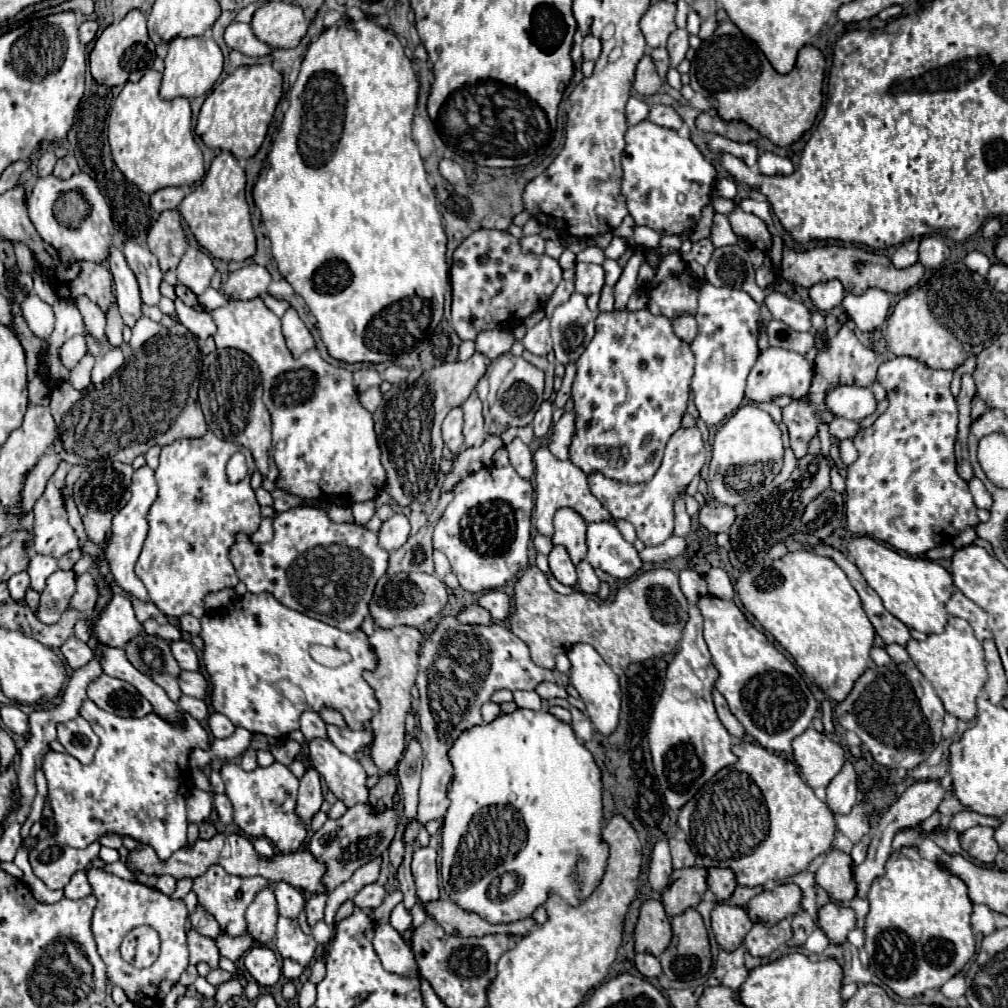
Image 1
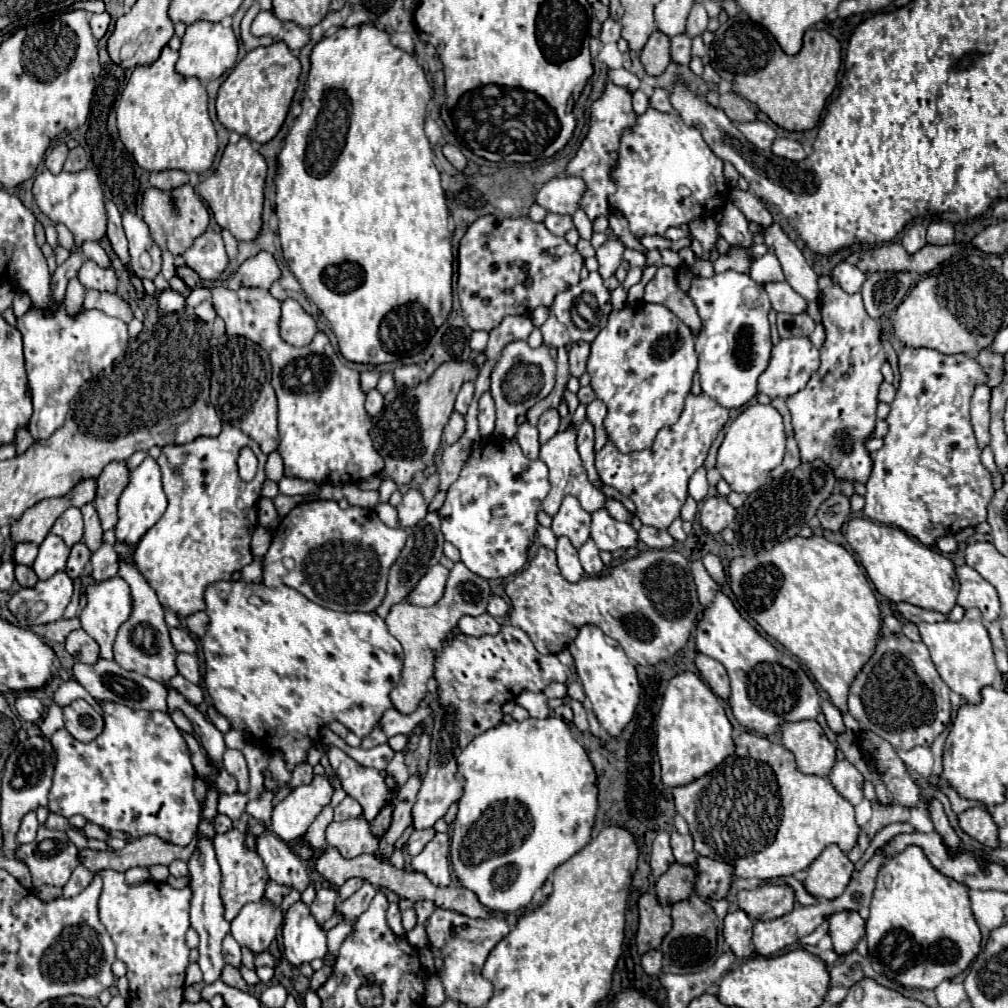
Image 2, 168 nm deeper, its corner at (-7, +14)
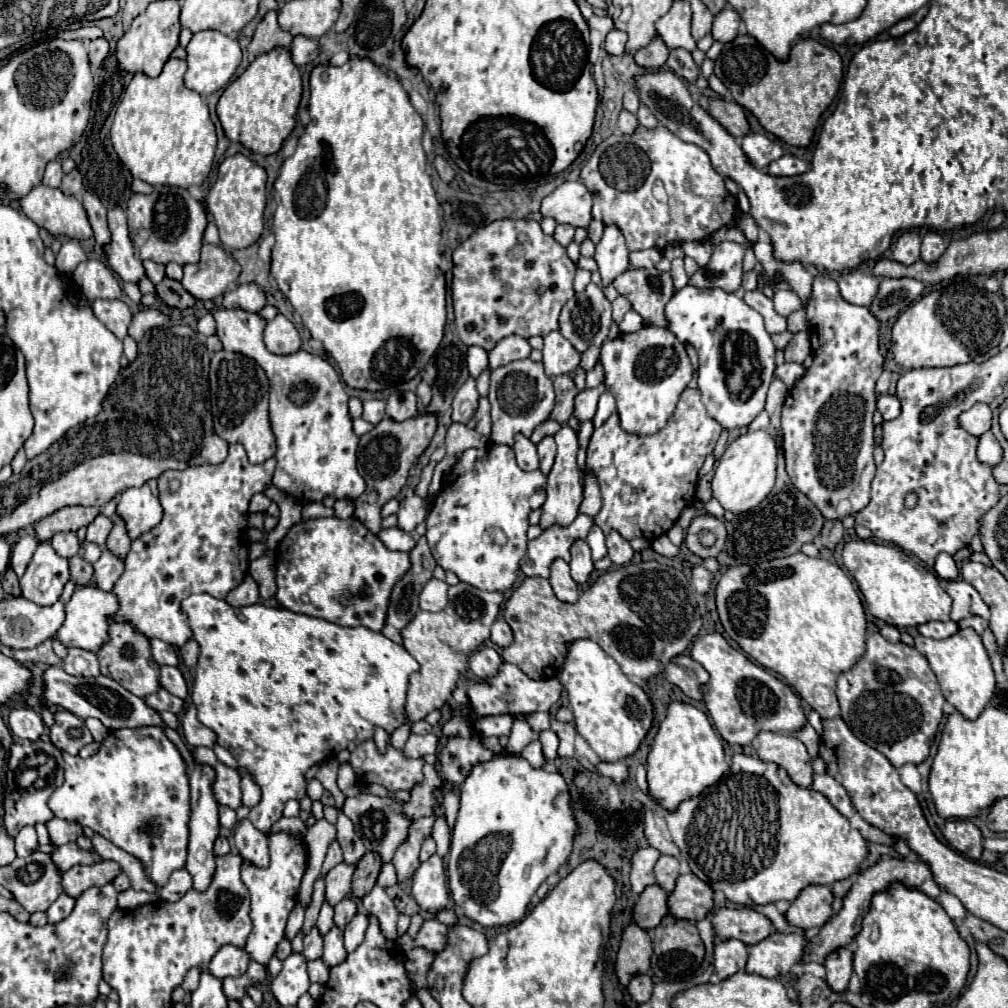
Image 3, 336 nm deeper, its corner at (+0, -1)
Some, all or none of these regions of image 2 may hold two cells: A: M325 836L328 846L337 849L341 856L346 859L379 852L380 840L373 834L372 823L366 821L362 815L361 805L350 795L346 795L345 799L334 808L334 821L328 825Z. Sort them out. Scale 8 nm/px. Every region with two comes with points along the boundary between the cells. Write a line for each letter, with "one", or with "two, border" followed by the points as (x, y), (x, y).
A: two, border (361, 815), (343, 820), (334, 820)

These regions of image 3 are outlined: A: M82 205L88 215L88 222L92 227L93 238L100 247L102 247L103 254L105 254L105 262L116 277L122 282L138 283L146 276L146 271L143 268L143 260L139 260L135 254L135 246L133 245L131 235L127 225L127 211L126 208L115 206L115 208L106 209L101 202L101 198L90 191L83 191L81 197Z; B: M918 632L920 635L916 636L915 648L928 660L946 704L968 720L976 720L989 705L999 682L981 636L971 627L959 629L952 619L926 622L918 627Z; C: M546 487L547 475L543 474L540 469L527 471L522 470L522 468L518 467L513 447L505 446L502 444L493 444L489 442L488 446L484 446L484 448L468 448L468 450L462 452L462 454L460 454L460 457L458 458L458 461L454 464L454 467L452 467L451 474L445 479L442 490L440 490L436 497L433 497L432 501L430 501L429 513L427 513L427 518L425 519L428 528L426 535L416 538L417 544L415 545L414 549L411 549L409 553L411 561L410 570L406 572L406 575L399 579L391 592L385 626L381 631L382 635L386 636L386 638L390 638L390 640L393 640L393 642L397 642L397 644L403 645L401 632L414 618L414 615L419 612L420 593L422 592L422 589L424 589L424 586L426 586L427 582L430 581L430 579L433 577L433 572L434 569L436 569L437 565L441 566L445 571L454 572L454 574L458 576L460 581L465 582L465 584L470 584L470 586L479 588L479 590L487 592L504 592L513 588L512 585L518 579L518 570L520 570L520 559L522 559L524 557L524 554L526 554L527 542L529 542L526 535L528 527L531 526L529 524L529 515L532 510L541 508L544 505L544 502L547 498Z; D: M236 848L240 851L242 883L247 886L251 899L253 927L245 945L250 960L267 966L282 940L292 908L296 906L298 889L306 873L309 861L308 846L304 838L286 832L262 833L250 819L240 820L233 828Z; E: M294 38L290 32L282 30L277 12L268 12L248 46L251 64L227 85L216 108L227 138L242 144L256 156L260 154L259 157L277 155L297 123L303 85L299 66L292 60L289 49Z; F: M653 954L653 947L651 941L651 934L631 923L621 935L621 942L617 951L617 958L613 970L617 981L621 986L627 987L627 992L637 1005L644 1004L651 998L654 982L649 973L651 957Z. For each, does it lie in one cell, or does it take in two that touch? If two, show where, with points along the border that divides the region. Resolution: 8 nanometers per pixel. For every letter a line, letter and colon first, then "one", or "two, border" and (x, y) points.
A: two, border (107, 209), (106, 223), (110, 239), (102, 246)
B: two, border (958, 628), (952, 635), (945, 638), (920, 635)
C: two, border (425, 536), (431, 555), (437, 564)
D: two, border (267, 833), (267, 863), (264, 866), (259, 866), (248, 859), (243, 860)
E: two, border (288, 48), (277, 46), (255, 56), (251, 60)
F: two, border (648, 973), (635, 975), (627, 983), (627, 987)

